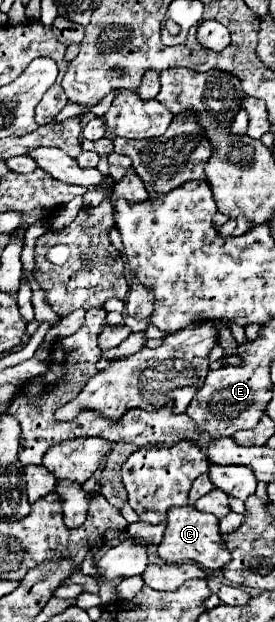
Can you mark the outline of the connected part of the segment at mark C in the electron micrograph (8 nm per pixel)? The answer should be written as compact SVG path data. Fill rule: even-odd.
M193 505L171 507L171 511L167 513L167 529L165 529L161 545L157 547L157 555L165 563L195 561L207 569L221 569L231 559L229 551L223 547L223 541L221 541L219 519L211 513L201 513Z

